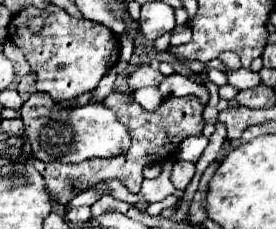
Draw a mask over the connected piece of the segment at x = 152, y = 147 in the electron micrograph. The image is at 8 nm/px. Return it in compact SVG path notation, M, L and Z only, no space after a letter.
M112 92L106 96L104 100L106 106L110 106L116 114L118 120L128 128L130 138L132 138L132 146L128 150L128 154L116 156L116 158L106 158L106 160L88 160L76 166L64 166L60 162L52 162L52 164L44 164L38 158L30 158L28 164L32 164L46 180L46 190L62 204L68 204L82 186L88 186L92 182L98 180L110 180L116 178L120 180L132 194L140 192L140 184L142 184L142 170L144 166L150 166L154 162L162 162L164 158L172 156L180 142L188 136L200 136L202 128L204 128L204 104L200 104L200 100L196 96L184 97L168 97L162 102L162 106L156 112L146 112L142 110L132 94L122 94L122 92Z

